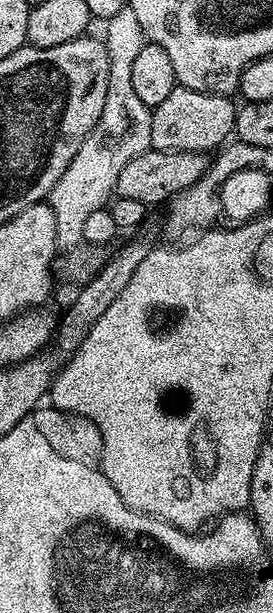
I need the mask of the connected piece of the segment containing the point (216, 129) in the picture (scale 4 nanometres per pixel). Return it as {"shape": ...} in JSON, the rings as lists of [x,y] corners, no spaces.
{"shape":[[[180,86],[171,90],[171,94],[167,94],[165,101],[159,102],[159,106],[152,109],[152,147],[164,152],[191,150],[206,154],[220,149],[235,132],[238,105],[232,104],[231,101],[229,96],[216,96],[210,92],[200,92]]]}

